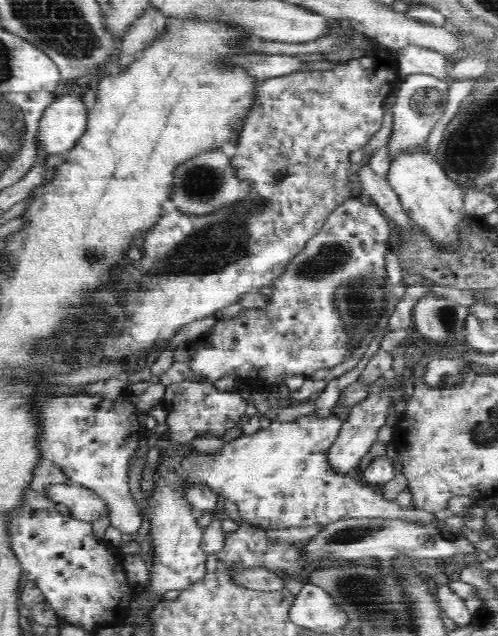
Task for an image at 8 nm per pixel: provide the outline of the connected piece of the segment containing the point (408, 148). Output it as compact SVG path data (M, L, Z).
M429 74L407 75L402 84L398 86L398 90L390 100L393 127L386 143L386 150L388 150L391 158L390 164L400 155L415 153L426 145L428 134L432 132L432 128L442 118L443 110L446 108L448 86L448 83Z

